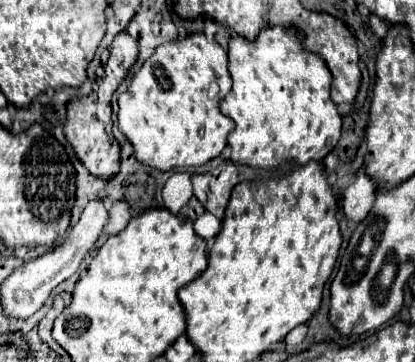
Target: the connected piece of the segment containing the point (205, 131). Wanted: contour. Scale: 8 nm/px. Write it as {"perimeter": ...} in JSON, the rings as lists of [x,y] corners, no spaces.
{"perimeter":[[[195,33],[185,39],[177,39],[161,45],[135,73],[131,85],[119,95],[119,131],[133,145],[133,155],[143,165],[153,165],[161,171],[171,171],[175,167],[199,167],[215,159],[227,145],[227,135],[233,131],[235,123],[225,117],[215,99],[207,97],[209,85],[219,79],[215,69],[227,69],[227,53],[217,41],[209,41],[205,33]]]}

